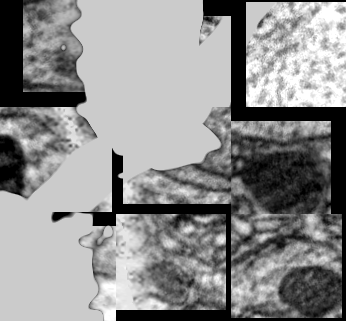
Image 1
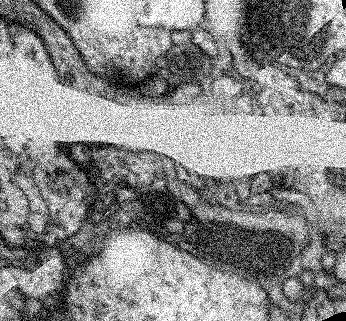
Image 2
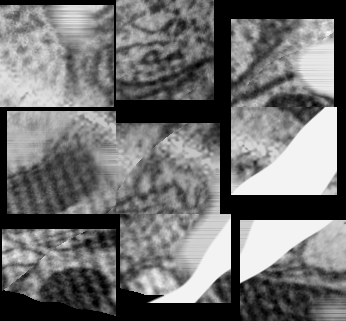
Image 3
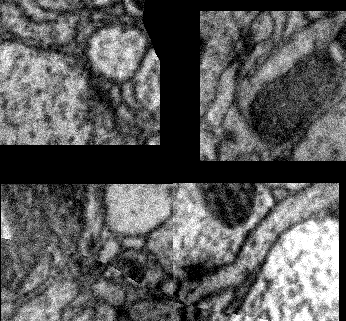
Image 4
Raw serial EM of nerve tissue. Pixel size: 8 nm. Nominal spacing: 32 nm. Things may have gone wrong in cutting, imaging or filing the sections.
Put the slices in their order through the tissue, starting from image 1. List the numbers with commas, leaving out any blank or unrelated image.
1, 3, 4, 2

